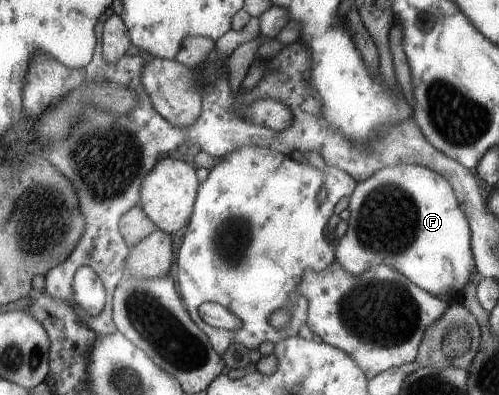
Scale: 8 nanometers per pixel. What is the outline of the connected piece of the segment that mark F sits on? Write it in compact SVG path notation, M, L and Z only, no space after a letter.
M397 164L381 168L378 172L375 172L373 176L368 177L365 181L358 182L355 191L351 193L349 197L349 211L351 212L348 219L348 228L340 238L338 246L338 256L336 257L337 263L343 265L343 269L347 269L347 273L359 273L366 272L367 269L373 267L373 265L385 264L399 270L399 273L405 274L415 285L421 287L423 290L427 290L429 293L434 294L437 297L441 295L452 296L451 302L463 303L462 292L466 288L469 281L473 281L475 277L475 256L473 250L473 234L471 233L470 220L467 217L466 212L463 209L457 207L457 203L461 203L458 200L458 196L455 193L454 186L447 181L443 174L435 173L435 170L429 169L427 166L419 164Z

